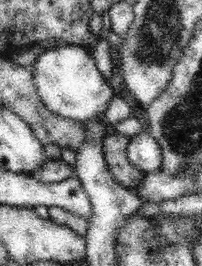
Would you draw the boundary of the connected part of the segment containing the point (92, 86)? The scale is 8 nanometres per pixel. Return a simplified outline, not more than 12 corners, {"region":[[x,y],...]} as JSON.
{"region":[[47,48],[30,72],[55,115],[106,115],[113,90],[92,53]]}

